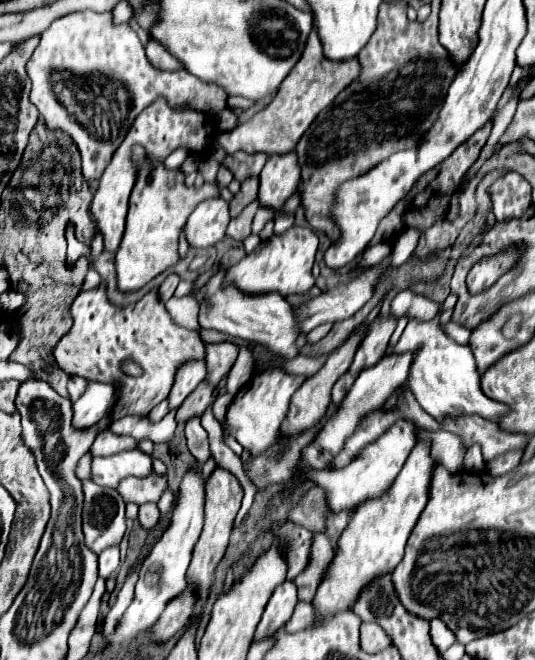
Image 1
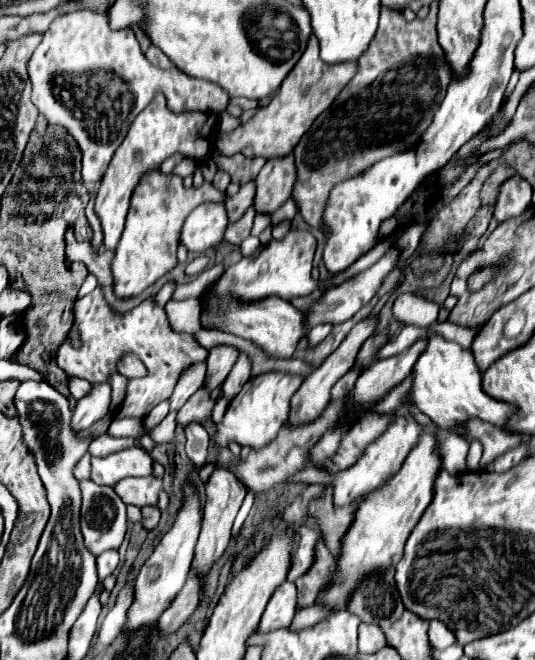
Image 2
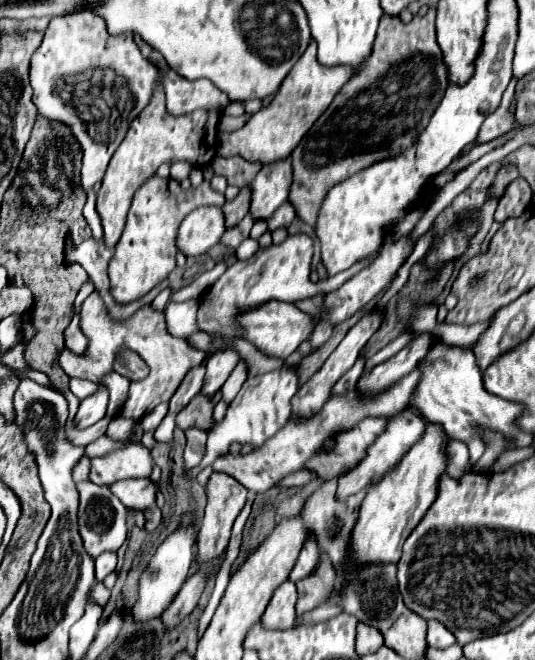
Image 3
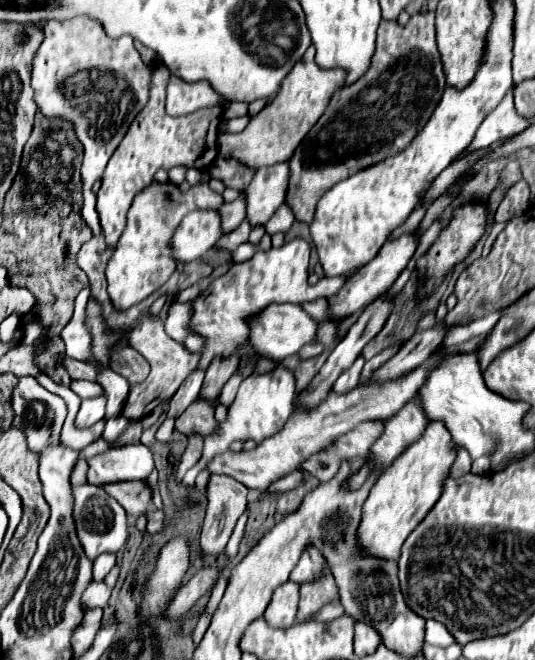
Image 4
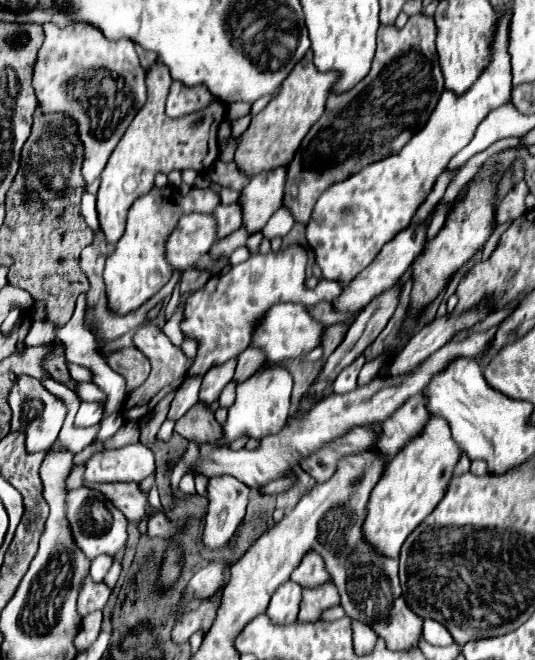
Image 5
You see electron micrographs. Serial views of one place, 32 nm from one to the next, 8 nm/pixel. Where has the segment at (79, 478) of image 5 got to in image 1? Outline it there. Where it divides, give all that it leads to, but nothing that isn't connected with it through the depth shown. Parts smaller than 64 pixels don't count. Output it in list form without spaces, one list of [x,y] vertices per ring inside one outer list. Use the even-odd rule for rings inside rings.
[[[90,452],[84,454],[84,456],[82,456],[82,458],[79,460],[75,472],[80,480],[83,481],[91,477],[91,461],[92,455]]]

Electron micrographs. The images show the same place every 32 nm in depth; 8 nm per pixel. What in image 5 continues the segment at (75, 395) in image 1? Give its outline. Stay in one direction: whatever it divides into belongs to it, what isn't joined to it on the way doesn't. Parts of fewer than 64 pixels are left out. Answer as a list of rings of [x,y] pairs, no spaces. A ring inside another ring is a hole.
[[[78,382],[76,384],[76,394],[80,400],[100,400],[100,388],[94,382]]]

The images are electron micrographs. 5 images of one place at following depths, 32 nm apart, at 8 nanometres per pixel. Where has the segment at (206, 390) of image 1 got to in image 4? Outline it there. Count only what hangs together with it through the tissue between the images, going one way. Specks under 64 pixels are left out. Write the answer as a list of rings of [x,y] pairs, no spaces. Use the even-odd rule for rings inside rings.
[[[198,398],[192,402],[192,406],[188,406],[178,418],[176,418],[176,428],[182,434],[192,434],[198,432],[202,436],[208,436],[210,432],[214,432],[214,428],[218,426],[218,422],[214,420],[214,404]]]

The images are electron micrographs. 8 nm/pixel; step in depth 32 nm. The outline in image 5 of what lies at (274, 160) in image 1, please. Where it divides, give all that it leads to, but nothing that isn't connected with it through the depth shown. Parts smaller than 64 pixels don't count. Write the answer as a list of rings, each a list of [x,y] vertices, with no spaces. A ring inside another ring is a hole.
[[[286,166],[264,170],[256,174],[250,184],[240,192],[244,208],[244,224],[248,232],[258,232],[266,226],[270,216],[282,206],[286,186]]]

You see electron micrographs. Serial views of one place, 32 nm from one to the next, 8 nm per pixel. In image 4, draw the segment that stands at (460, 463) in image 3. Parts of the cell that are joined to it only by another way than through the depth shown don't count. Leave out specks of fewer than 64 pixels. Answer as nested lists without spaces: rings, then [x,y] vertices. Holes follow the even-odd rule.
[[[456,444],[454,450],[456,450],[456,458],[454,458],[454,464],[450,466],[450,476],[458,478],[458,476],[464,476],[466,472],[470,472],[472,460],[470,460],[470,454],[466,452],[466,448],[462,448],[462,446]]]

